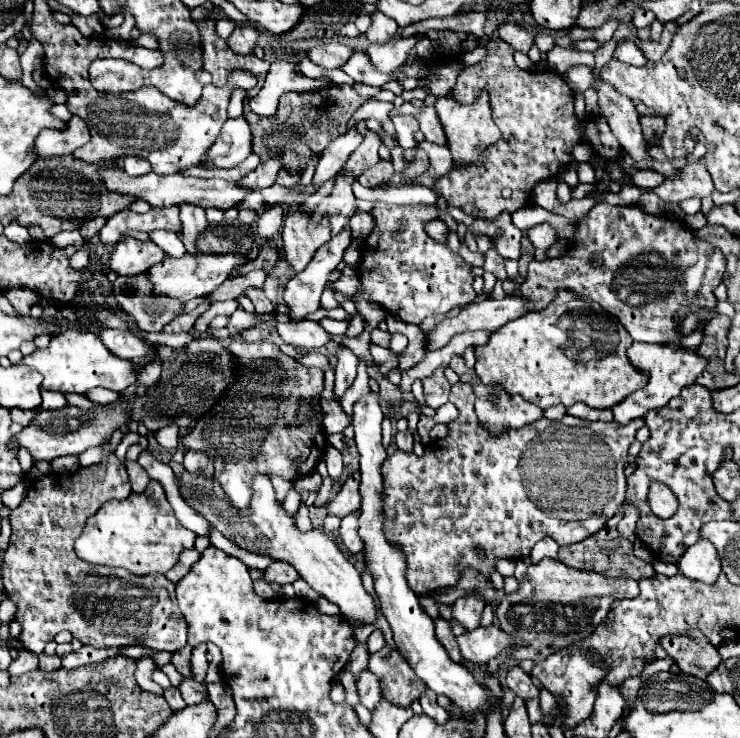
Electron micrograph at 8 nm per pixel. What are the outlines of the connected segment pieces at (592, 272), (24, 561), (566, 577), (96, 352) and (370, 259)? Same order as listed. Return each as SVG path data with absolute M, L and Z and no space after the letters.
M600 202L576 224L574 242L564 256L530 262L526 282L520 288L520 296L526 300L530 312L540 312L552 302L558 290L572 290L588 300L598 302L606 312L616 316L634 340L650 344L678 344L682 338L682 322L692 312L696 312L698 308L714 312L718 304L714 288L722 282L724 270L724 254L712 244L704 248L704 240L694 238L694 232L688 226L676 220L664 220L662 216L650 216L638 206L610 206Z
M110 454L100 464L78 468L72 474L46 474L32 484L24 502L12 510L12 536L10 548L4 556L2 576L8 598L18 606L16 620L22 624L20 642L26 650L42 654L44 646L62 630L68 630L82 644L90 644L94 648L108 646L130 646L144 644L152 650L178 652L186 646L186 620L180 616L180 608L176 604L174 584L164 574L150 576L134 576L126 570L114 568L112 572L102 566L92 566L80 560L74 552L74 540L80 536L86 520L108 500L124 500L132 492L126 468L120 464L116 454Z
M544 558L528 568L524 580L518 584L518 590L506 594L504 600L496 604L494 614L504 632L526 642L525 646L513 648L511 658L517 662L532 660L538 664L546 660L546 656L574 646L578 640L590 636L600 622L606 622L616 600L636 598L638 592L638 582L634 580L612 580L596 576L596 572L572 570L560 564L560 560Z
M66 330L60 336L50 340L50 346L46 350L36 350L30 356L24 356L20 364L36 368L42 376L42 388L46 390L58 390L58 392L76 392L84 394L90 388L102 386L114 392L126 390L130 384L136 382L136 370L130 360L114 356L100 340L98 334L92 332L78 332L78 330Z
M376 202L372 210L376 226L366 238L364 256L358 264L364 290L354 294L352 300L372 300L396 318L420 324L428 316L450 312L456 304L470 304L476 298L472 290L472 264L424 232L426 220L436 218L436 214L438 210L430 206L390 206Z

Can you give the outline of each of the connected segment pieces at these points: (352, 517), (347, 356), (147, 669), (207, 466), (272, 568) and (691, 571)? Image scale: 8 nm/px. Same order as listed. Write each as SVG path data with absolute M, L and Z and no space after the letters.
M360 510L344 516L340 526L340 538L344 542L344 548L348 548L352 554L360 552L364 546L364 540L358 534L358 518L360 518Z
M338 348L338 352L336 352L336 368L334 368L334 372L336 372L336 386L334 386L334 394L336 396L342 396L348 388L350 388L350 384L354 382L354 378L356 378L356 366L358 366L358 358L356 358L356 354L350 350L350 348Z
M140 656L138 660L136 660L136 682L144 688L144 690L148 690L148 692L152 692L152 694L156 694L156 696L162 696L162 688L152 680L152 672L156 670L156 666L154 666L154 662L152 662L152 658L150 656Z
M188 450L182 464L190 472L196 472L196 468L204 468L204 472L214 472L214 460L208 458L204 452L198 452L198 450Z
M272 562L264 572L264 580L278 580L280 586L292 584L298 578L300 578L300 574L296 572L296 568L292 568L290 564L284 564L284 562Z
M700 540L680 558L680 572L692 580L714 584L720 574L720 556L712 542Z

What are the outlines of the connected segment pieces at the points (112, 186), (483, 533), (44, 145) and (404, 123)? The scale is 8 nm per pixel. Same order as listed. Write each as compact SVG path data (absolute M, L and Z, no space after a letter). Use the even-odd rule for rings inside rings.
M104 168L104 186L110 192L120 192L120 194L132 194L136 196L136 200L148 200L152 208L166 208L166 206L174 206L174 204L196 204L202 208L220 208L220 210L230 210L236 208L238 204L242 204L254 190L252 188L244 188L236 182L228 182L228 180L220 180L220 178L186 178L182 174L168 174L168 176L158 176L154 172L132 178L128 176L124 170L112 170L112 168Z
M456 382L450 392L450 402L460 414L446 424L446 438L426 444L424 456L396 450L382 464L386 492L384 534L390 542L400 542L406 556L406 580L414 592L454 586L466 566L478 568L488 576L496 558L517 560L527 557L532 546L544 536L550 536L560 546L582 542L602 530L624 504L628 448L636 440L636 430L644 426L644 418L636 418L626 426L618 422L584 422L576 418L572 418L572 422L540 418L522 428L508 428L496 436L478 420L470 384ZM474 546L482 546L486 558L478 558Z
M72 116L64 132L56 132L56 130L40 132L40 136L36 138L36 150L40 158L50 158L56 154L72 154L88 140L90 140L88 124L80 116Z
M394 116L392 118L396 134L398 134L398 142L402 148L411 149L418 145L414 139L414 135L419 131L419 122L414 116Z

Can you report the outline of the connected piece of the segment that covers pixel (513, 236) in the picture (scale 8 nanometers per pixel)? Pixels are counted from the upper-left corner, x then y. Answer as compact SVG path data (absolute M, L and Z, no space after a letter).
M502 212L498 218L492 218L492 220L474 220L474 218L468 218L464 220L468 222L468 228L476 228L490 236L492 242L494 242L494 248L500 252L500 256L508 258L508 260L518 260L520 258L520 238L522 238L522 232L512 224L512 218L508 212Z

